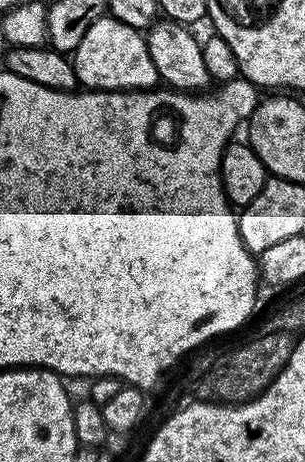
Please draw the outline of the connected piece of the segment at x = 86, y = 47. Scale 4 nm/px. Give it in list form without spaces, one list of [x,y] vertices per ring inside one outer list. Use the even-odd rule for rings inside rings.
[[[111,16],[99,18],[97,22],[90,24],[90,28],[86,28],[86,36],[82,36],[78,48],[72,51],[70,61],[76,73],[77,83],[90,90],[151,90],[158,82],[145,35]]]

